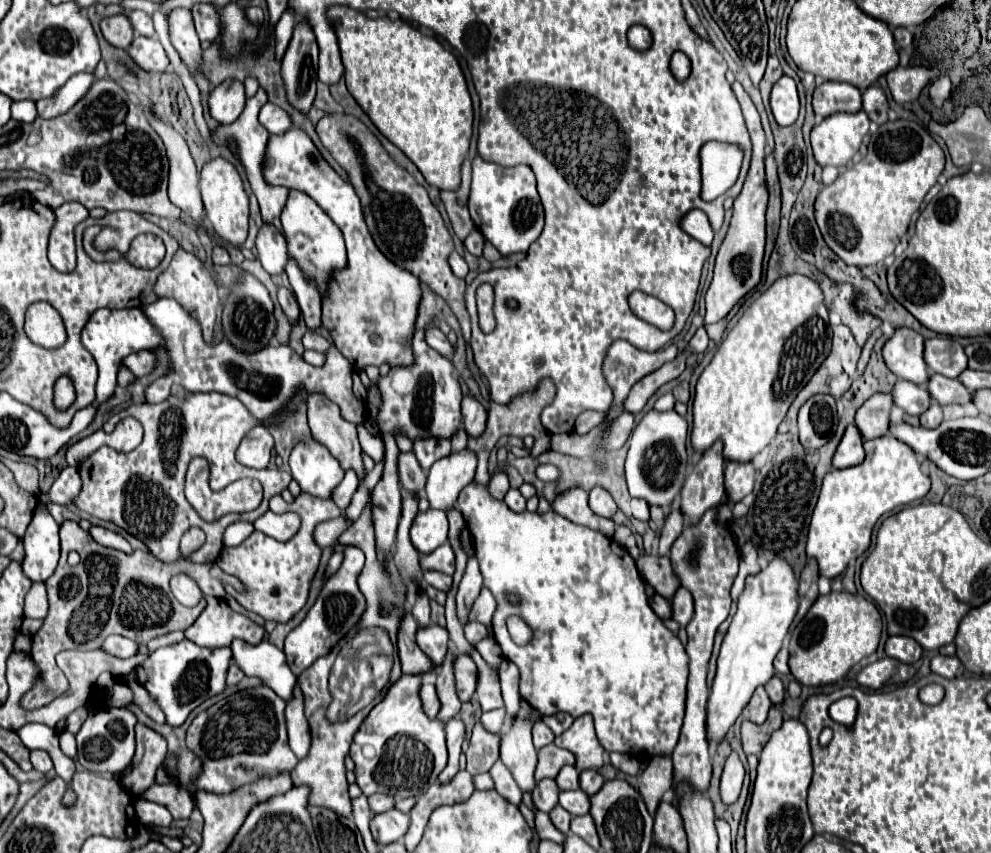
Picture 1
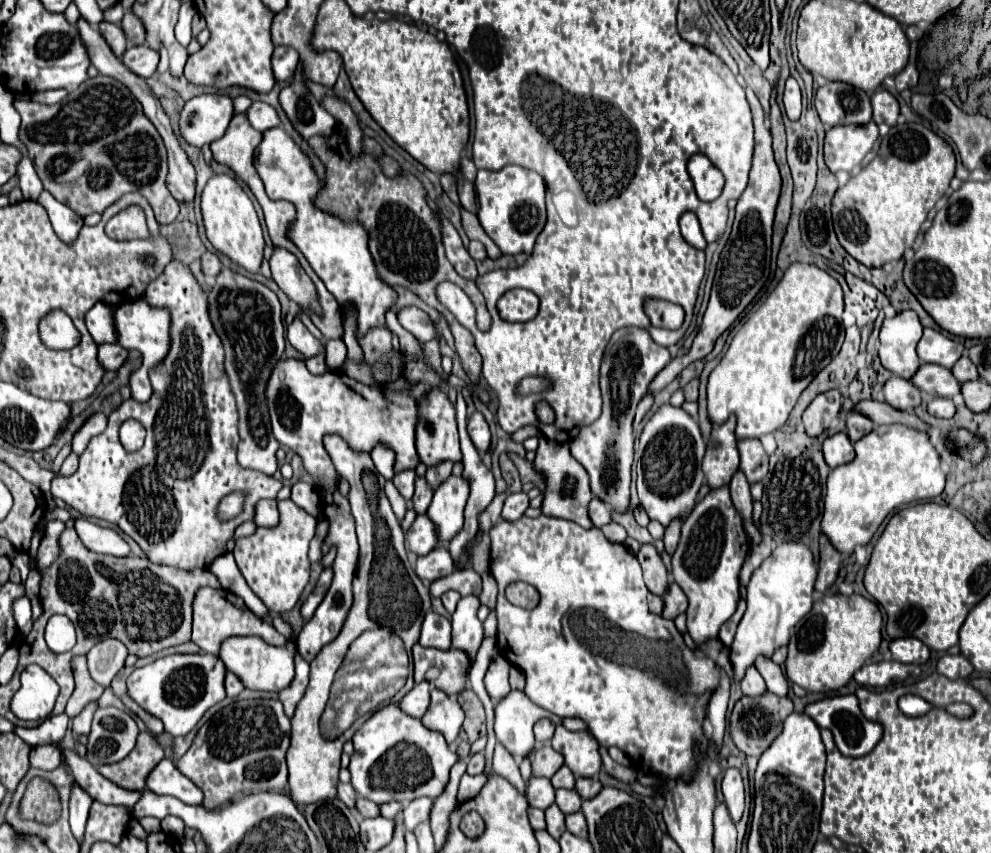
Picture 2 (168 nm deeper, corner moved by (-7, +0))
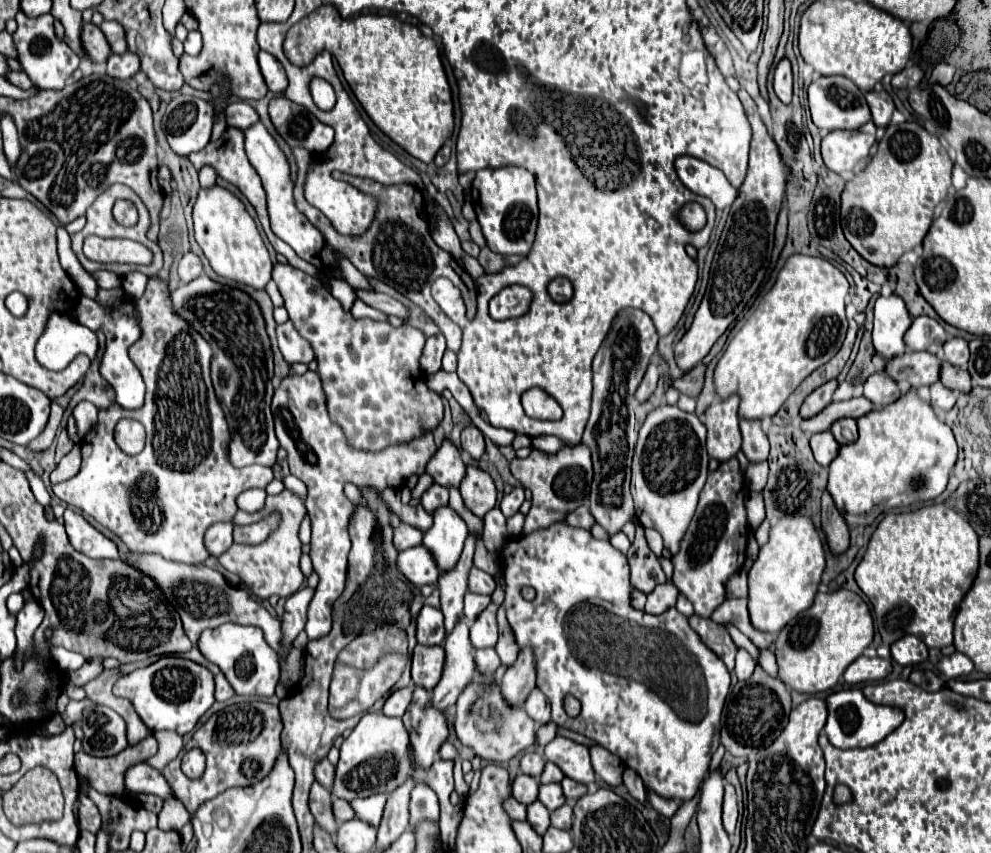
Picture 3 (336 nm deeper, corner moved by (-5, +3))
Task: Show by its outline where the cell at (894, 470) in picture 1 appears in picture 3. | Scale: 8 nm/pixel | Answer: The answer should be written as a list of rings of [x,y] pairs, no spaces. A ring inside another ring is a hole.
[[[914,391],[902,395],[894,405],[882,407],[878,411],[868,413],[866,417],[858,419],[858,431],[860,437],[856,443],[842,445],[838,457],[830,463],[830,477],[828,477],[828,493],[834,499],[836,509],[846,517],[846,523],[868,527],[874,523],[874,519],[894,509],[896,505],[908,507],[914,503],[930,501],[938,497],[948,483],[948,473],[952,465],[956,463],[956,441],[946,423],[942,423],[936,413],[932,411],[928,401],[922,401]]]

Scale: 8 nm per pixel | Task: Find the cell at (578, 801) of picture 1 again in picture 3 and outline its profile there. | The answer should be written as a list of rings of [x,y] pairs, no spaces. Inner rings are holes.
[[[556,783],[550,785],[540,785],[540,795],[538,801],[542,801],[550,811],[558,809],[560,805],[566,803],[566,797],[562,797],[562,787]]]

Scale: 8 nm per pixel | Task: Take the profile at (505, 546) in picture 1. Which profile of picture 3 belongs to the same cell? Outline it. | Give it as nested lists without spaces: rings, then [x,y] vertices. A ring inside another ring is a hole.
[[[554,523],[546,529],[536,529],[534,533],[528,535],[520,535],[520,537],[510,537],[506,541],[506,545],[500,551],[500,565],[502,565],[502,573],[504,573],[504,581],[506,581],[506,597],[502,607],[506,609],[506,619],[510,621],[510,627],[516,635],[516,643],[518,647],[530,647],[534,653],[534,661],[536,661],[536,687],[542,689],[542,693],[548,697],[550,707],[552,707],[552,721],[560,727],[568,727],[592,741],[596,741],[598,745],[602,745],[604,749],[608,749],[610,753],[618,755],[626,767],[632,767],[634,771],[638,771],[638,775],[642,777],[644,785],[652,791],[656,791],[662,797],[672,797],[672,799],[692,799],[698,791],[698,785],[702,783],[706,771],[708,771],[708,763],[712,753],[716,751],[718,743],[720,743],[720,713],[724,707],[724,699],[730,691],[730,673],[726,669],[726,665],[716,657],[716,653],[712,653],[710,649],[706,649],[706,645],[700,641],[700,637],[690,629],[688,619],[684,615],[680,615],[674,607],[668,609],[664,615],[660,615],[656,619],[654,627],[644,627],[642,625],[642,617],[644,611],[634,611],[634,607],[630,605],[632,601],[632,585],[630,585],[630,565],[626,561],[624,553],[618,553],[618,549],[614,549],[610,545],[610,541],[600,541],[594,539],[592,533],[588,529],[574,529],[572,525],[566,523]],[[524,585],[530,585],[536,589],[536,601],[524,601],[520,595],[520,589]],[[566,695],[574,695],[580,703],[582,703],[582,711],[576,719],[570,719],[564,711],[564,699]]]

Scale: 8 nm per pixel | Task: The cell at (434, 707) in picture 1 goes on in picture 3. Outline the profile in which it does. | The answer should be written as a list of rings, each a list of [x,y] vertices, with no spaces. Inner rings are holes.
[[[414,685],[394,691],[394,693],[386,699],[382,713],[388,715],[388,717],[402,717],[402,715],[406,713],[410,701],[412,701],[412,693],[414,693]]]

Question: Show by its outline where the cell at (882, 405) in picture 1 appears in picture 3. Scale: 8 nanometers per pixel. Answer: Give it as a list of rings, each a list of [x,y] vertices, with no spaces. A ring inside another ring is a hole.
[[[838,419],[838,421],[832,425],[832,433],[834,433],[834,437],[836,437],[836,441],[838,441],[840,445],[852,443],[852,441],[856,441],[856,437],[858,437],[856,421],[854,421],[854,419]]]

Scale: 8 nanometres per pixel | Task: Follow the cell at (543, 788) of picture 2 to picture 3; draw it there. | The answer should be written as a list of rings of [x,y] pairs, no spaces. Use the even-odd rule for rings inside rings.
[[[518,775],[512,781],[512,797],[524,805],[530,805],[538,799],[538,785],[540,781],[534,777],[526,777],[526,775]]]

